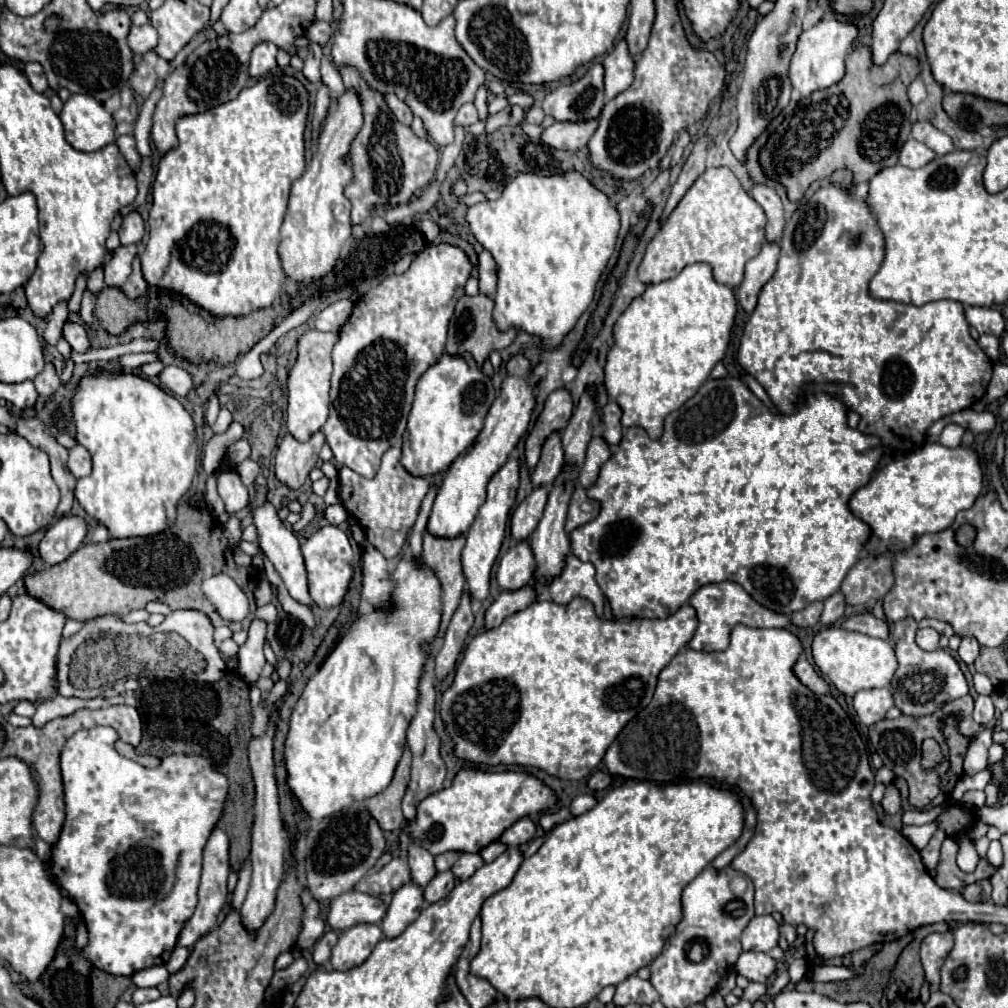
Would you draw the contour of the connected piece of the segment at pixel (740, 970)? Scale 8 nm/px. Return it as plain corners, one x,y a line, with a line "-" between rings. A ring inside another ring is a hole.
744,951
740,959
734,965
736,973
746,977
748,981
760,981
766,983
774,971
776,971
776,961
768,953
758,953
758,951

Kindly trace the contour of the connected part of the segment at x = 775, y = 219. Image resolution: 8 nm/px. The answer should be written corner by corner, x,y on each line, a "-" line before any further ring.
754,183
750,189
750,195
762,205
768,225
766,225
766,241
780,241
782,229
784,229
784,207
774,187
768,187
764,183

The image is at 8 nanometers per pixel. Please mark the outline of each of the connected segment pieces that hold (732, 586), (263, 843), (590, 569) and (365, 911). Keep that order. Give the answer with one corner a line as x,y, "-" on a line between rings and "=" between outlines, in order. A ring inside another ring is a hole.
720,581
700,587
692,597
690,605
698,613
698,629
694,639
688,643
688,647
696,651
722,651
728,647
730,631
734,625
742,623
748,627
790,627
790,615
784,613
772,613
772,609
764,609
758,601
754,601
742,585
736,585
734,581
=
274,717
270,719
268,733
262,739
250,739
248,753
250,753
250,769
256,785
256,803
254,803
254,827
252,827
252,881
248,889
248,897
240,909
242,925
254,933
258,931
268,915
274,909
278,887
284,881
284,853
288,849
288,831
282,825
280,807
278,807
278,789
276,789
276,777
274,777
274,759
272,759
272,739
274,739
=
568,553
560,575
548,581
548,591
552,601
560,605
570,603
574,597
586,597
594,603
596,613
604,617
604,595
594,579
594,565
580,561
572,553
=
350,891
330,903
328,923
332,925
332,929
344,931
358,923
380,923
384,915
386,905
382,899
372,897
368,893

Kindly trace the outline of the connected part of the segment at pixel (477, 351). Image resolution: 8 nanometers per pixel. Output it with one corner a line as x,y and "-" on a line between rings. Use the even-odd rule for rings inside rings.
462,295
458,305
456,305
456,311
450,319
450,329
448,329
448,339
446,339
446,353
448,355
464,355
464,353
470,353
476,361
476,365
482,367
482,363
490,357
492,351
502,351
504,347
508,347
516,333
514,329
502,333
496,329
494,321
492,321
492,309
494,309
494,301
492,297
486,297
486,295
474,295
474,297
468,297
468,295

